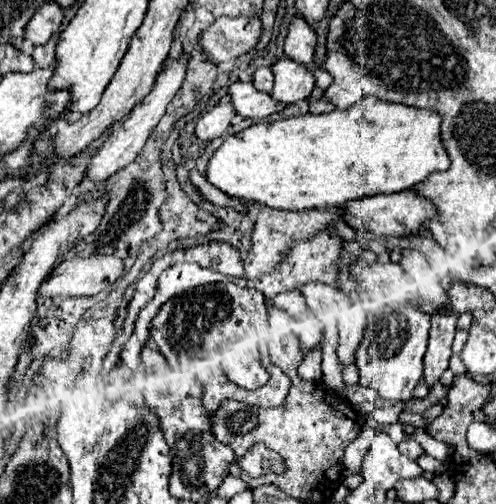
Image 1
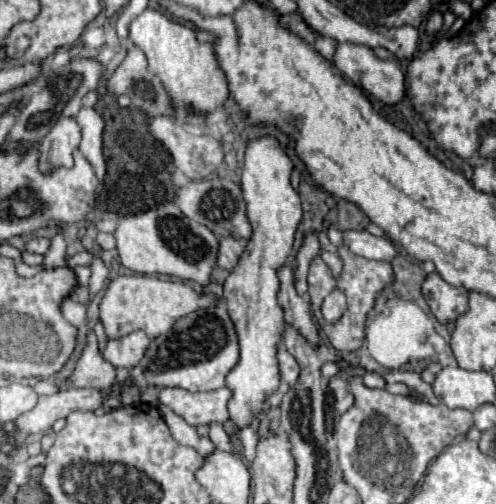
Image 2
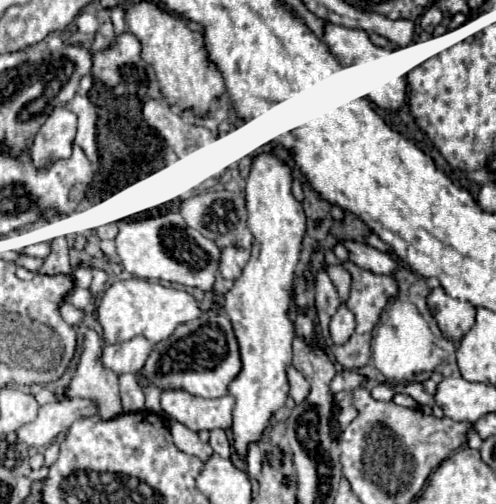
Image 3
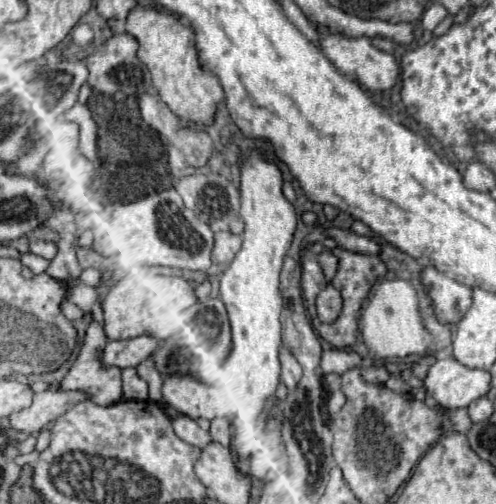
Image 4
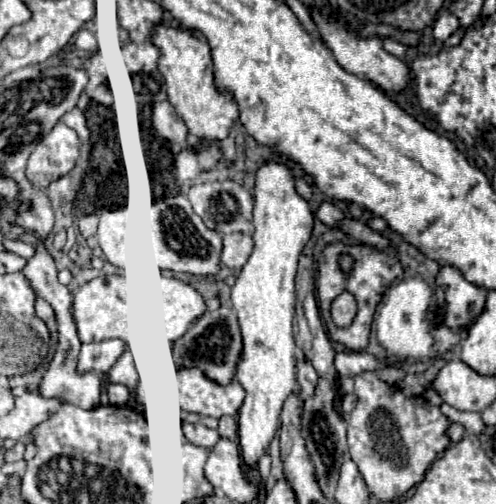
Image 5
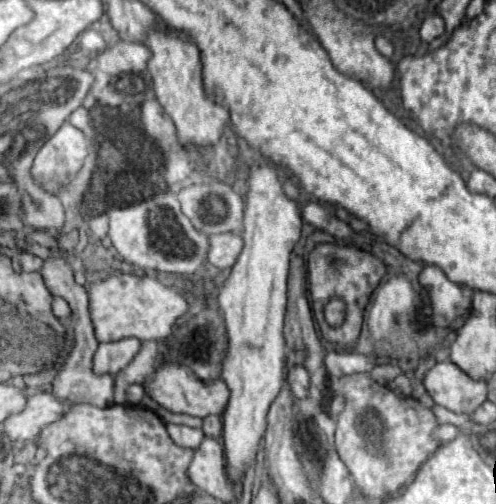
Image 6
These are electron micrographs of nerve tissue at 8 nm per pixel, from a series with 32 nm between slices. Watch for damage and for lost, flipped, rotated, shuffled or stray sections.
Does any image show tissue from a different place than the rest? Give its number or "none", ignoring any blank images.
1

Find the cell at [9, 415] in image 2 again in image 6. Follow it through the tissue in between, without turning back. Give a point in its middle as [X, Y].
[0, 401]

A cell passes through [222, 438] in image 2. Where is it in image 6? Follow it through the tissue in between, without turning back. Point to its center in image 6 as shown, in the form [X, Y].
[212, 425]

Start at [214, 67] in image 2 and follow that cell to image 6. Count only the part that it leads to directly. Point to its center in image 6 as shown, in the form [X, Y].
[175, 66]

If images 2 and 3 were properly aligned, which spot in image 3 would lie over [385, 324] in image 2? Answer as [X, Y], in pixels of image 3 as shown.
[391, 340]

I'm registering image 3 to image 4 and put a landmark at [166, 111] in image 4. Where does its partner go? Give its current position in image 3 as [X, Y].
[166, 111]

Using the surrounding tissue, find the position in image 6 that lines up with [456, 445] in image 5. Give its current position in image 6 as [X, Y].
[448, 445]

